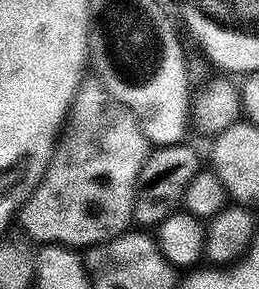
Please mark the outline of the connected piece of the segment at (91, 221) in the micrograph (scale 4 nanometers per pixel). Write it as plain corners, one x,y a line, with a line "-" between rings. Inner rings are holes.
101,83
93,84
83,84
74,96
48,167
16,214
17,224
22,224
21,232
39,246
66,245
69,249
85,251
91,245
116,239
131,228
134,220
134,192
152,146
136,115
132,115
132,111
128,111
128,107
117,101

